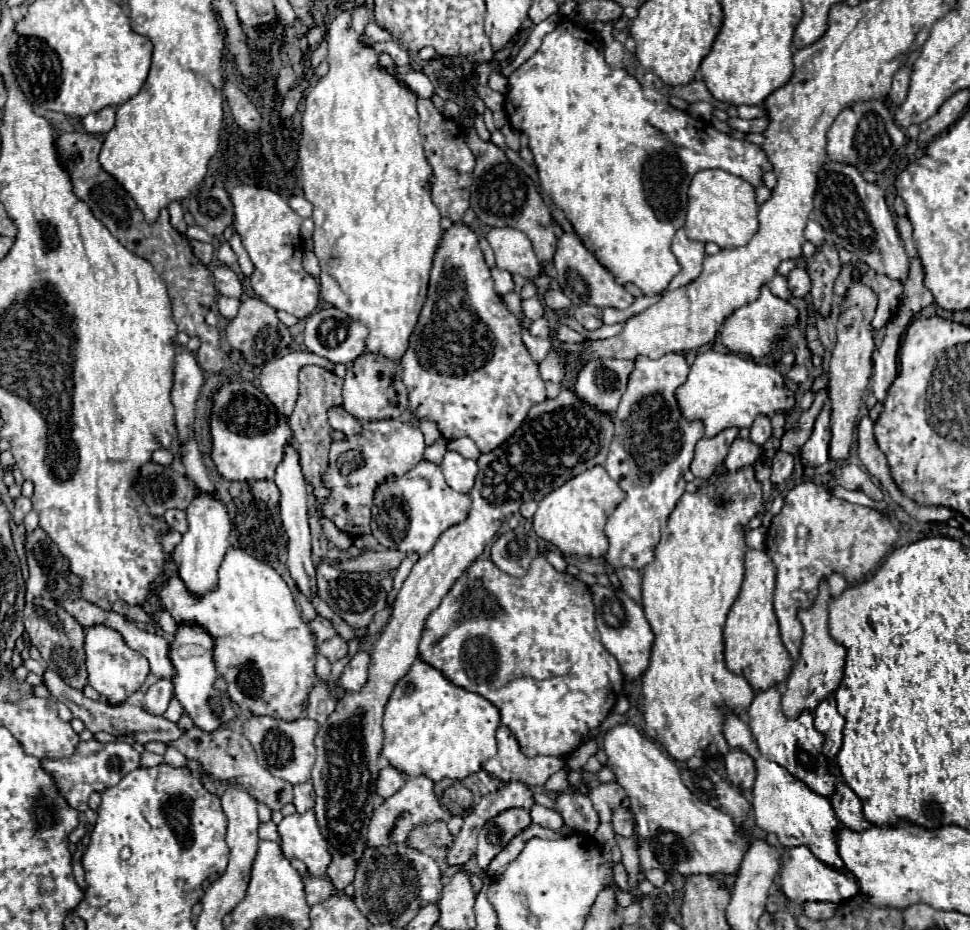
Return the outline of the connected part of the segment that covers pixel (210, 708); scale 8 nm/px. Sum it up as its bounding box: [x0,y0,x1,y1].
[170,622,236,732]

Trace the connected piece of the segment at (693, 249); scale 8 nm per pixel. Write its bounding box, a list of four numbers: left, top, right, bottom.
[668,228,704,290]

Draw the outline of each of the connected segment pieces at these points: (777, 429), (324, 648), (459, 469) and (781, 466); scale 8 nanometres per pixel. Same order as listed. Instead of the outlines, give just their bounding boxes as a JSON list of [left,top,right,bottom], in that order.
[[771,411,786,439],[318,636,348,664],[440,452,478,494],[770,452,794,484]]

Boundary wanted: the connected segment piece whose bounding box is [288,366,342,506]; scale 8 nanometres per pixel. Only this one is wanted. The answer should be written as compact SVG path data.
M304 366L300 370L298 380L300 380L300 394L298 394L296 408L288 418L288 426L294 434L294 440L298 442L298 454L300 454L300 464L302 464L304 476L314 486L314 496L320 506L328 498L328 488L322 484L320 474L328 466L328 448L332 444L332 438L330 438L332 428L328 424L326 412L330 406L342 404L342 380L334 372L320 368L320 366Z

